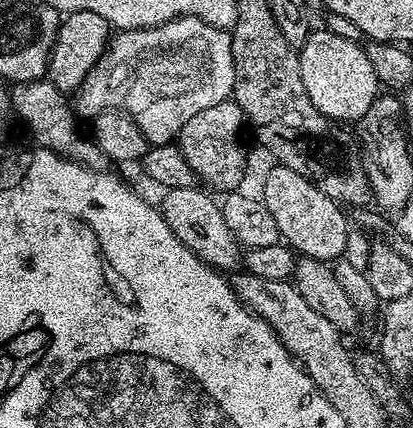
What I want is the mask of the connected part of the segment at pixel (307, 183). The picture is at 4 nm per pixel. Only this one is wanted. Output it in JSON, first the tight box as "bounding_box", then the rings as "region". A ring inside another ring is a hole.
{"bounding_box":[261,163,349,263],"region":[[[278,163],[272,166],[263,177],[261,200],[265,207],[269,207],[269,215],[273,215],[277,222],[280,238],[296,254],[304,257],[316,257],[318,261],[328,263],[342,258],[349,228],[348,214],[347,217],[343,214],[344,206],[325,195],[325,191],[311,182],[311,178],[297,175],[297,171]]]}

